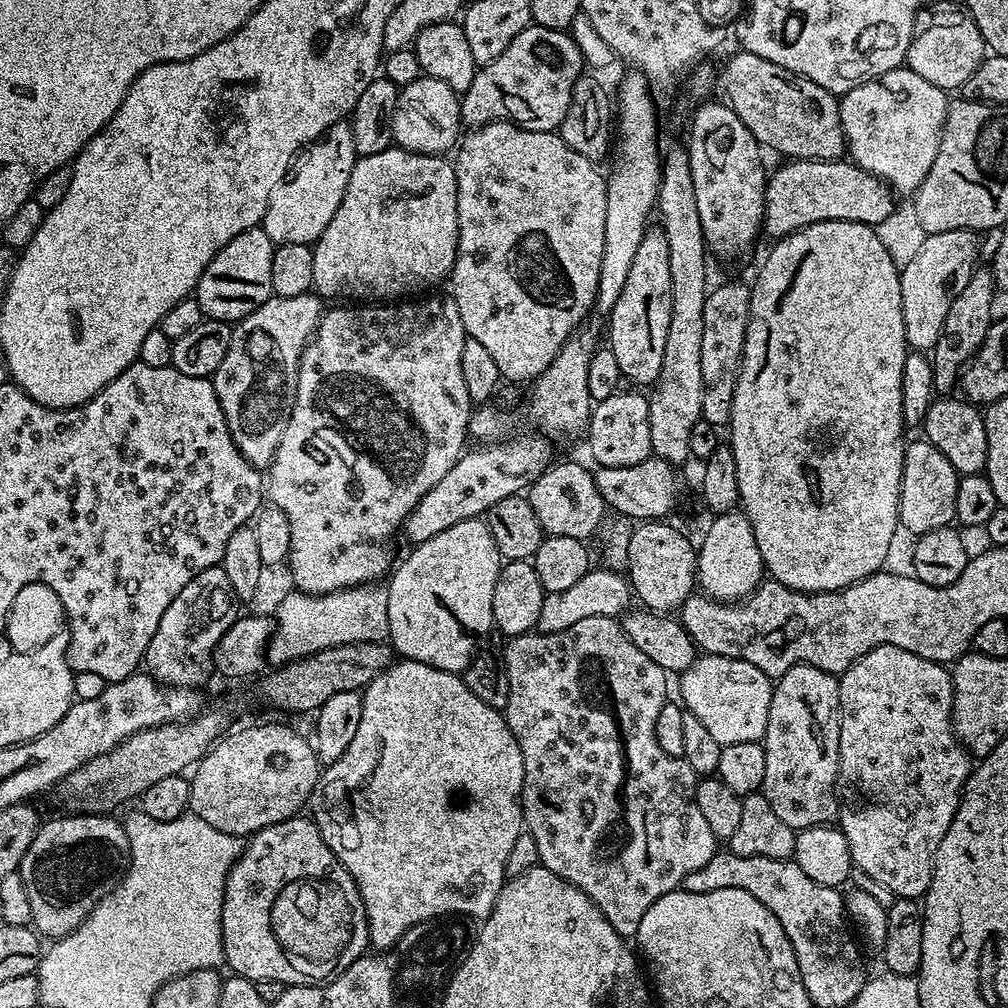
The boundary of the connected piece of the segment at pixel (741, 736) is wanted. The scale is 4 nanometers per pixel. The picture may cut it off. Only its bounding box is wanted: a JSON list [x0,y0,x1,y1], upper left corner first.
[679,655,774,746]

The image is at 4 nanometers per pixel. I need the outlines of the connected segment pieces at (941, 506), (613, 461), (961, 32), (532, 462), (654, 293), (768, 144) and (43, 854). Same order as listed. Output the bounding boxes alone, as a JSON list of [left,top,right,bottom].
[[900,438,958,534],[586,391,652,468],[906,8,986,90],[402,434,553,546],[607,226,670,385],[720,50,846,160],[19,814,132,938]]

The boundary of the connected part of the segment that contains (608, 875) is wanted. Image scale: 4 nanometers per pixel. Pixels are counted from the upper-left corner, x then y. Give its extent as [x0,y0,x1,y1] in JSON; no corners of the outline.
[502,616,718,937]

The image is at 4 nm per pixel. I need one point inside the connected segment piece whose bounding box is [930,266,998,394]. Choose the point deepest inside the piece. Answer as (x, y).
(968, 321)

